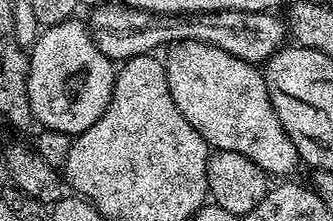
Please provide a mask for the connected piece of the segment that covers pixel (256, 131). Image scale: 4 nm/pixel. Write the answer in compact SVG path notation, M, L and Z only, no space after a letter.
M182 41L172 48L173 51L169 55L169 59L164 60L165 72L167 73L167 81L171 89L171 97L175 101L175 105L179 105L179 113L183 113L183 117L187 117L187 121L191 121L191 125L200 133L209 144L210 148L219 151L230 151L231 153L243 153L243 157L247 157L251 161L255 161L255 165L259 165L266 176L281 175L277 177L289 177L296 167L299 167L297 158L297 150L291 141L291 137L287 137L287 133L283 129L283 125L279 121L279 117L275 113L275 109L271 105L271 97L267 93L267 85L265 84L265 76L254 64L243 61L239 57L231 57L231 53L223 53L223 49L219 49L210 43L194 43L192 41Z

